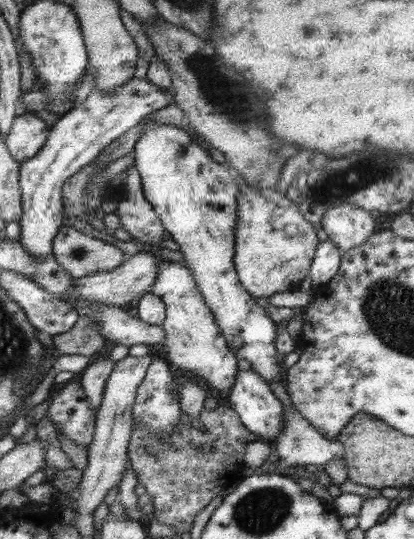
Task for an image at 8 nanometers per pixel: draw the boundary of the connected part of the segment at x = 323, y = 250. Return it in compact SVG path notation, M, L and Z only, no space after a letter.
M327 238L319 243L310 269L313 289L330 282L341 269L343 252Z

